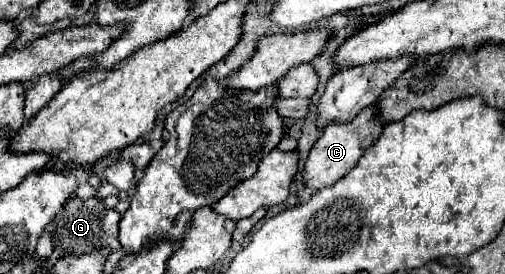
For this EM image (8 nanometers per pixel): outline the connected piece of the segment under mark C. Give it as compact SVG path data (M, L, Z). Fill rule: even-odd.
M375 106L361 110L351 122L333 122L327 124L321 132L321 136L317 138L317 142L313 144L313 148L309 150L307 156L307 164L303 170L303 182L307 188L311 188L313 192L319 192L321 188L331 186L333 182L337 182L339 178L343 178L355 164L357 160L363 156L363 152L373 144L373 138L377 140L381 136L381 124L377 124L375 118Z

